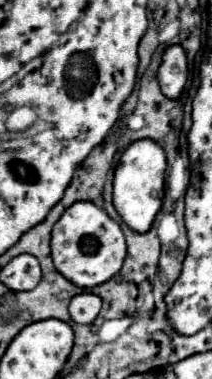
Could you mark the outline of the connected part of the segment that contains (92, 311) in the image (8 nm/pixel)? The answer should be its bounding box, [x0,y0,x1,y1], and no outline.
[69,293,101,323]

